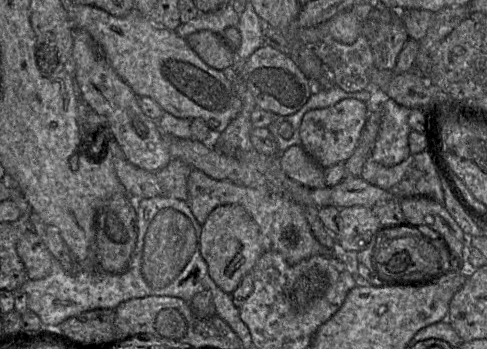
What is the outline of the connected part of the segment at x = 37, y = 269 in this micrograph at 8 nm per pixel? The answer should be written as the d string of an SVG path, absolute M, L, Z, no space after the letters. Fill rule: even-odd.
M27 229L18 240L17 253L29 280L41 280L49 275L53 256L32 229Z

